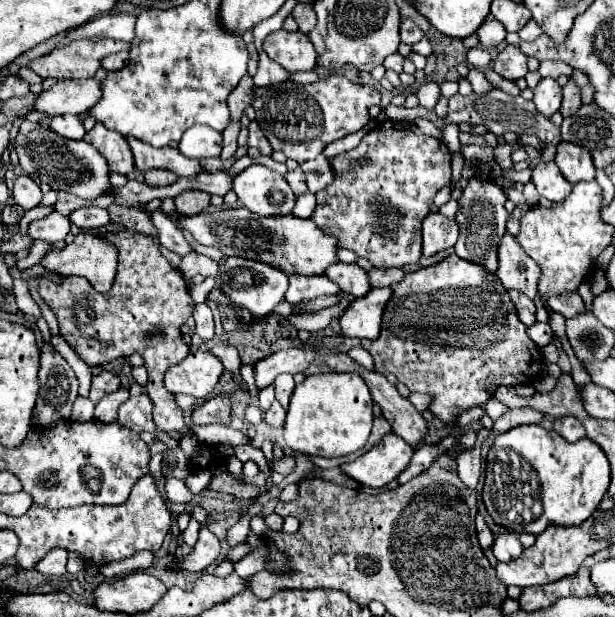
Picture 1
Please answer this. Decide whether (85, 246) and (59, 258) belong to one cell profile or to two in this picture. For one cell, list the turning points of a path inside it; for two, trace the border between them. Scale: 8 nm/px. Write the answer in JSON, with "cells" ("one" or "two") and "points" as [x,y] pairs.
{"cells":"one","points":[[72,255]]}

